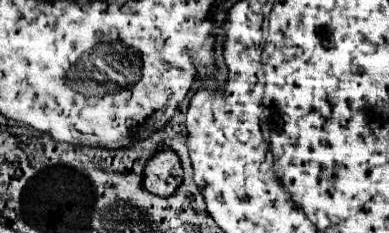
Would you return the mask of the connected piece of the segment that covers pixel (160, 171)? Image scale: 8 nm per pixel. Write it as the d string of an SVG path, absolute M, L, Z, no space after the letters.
M172 149L156 153L144 169L144 187L160 197L170 197L182 183L182 165Z

